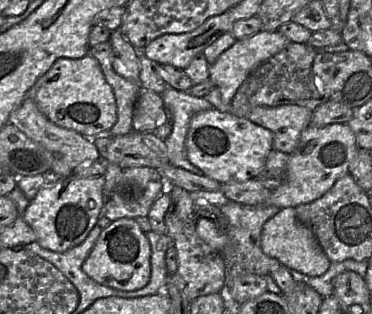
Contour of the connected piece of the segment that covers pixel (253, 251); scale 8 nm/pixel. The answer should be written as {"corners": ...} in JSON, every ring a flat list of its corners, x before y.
{"corners":[[234,201,220,207,222,214,228,221,229,245,223,250,223,258,226,265,225,286,231,287,232,280,243,274,255,274,259,276,269,275,282,265,274,258,264,254,261,249,261,234,264,224,280,209,265,204,250,206]]}

